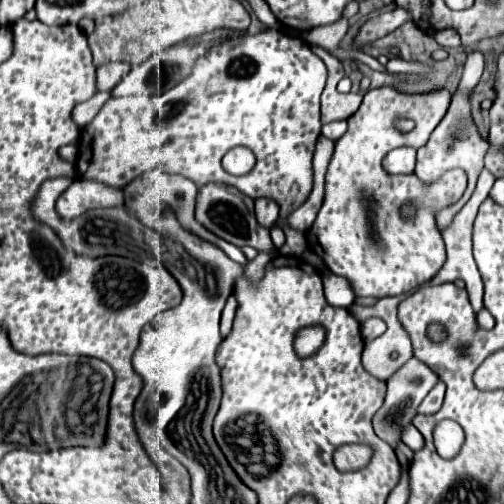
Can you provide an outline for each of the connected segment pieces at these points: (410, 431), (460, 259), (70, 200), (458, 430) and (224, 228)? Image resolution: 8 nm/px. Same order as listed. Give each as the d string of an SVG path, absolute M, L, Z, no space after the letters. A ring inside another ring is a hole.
M412 423L402 429L402 441L404 441L412 451L418 451L418 449L424 445L423 436L416 431L416 427L412 425Z
M484 169L480 179L478 179L478 185L470 197L470 201L464 205L464 209L456 215L456 219L452 221L452 225L448 229L444 229L442 233L442 239L446 243L446 261L444 265L440 267L440 271L426 283L426 285L440 285L440 283L446 283L446 281L456 281L456 279L462 279L466 283L466 291L468 291L468 297L470 297L470 303L474 307L474 311L478 313L482 309L482 279L480 279L480 273L478 273L478 267L476 267L476 261L473 256L473 242L472 242L472 230L474 219L476 219L476 213L478 213L478 207L482 205L482 201L488 197L492 185L494 185L494 175Z
M74 179L74 183L66 189L64 195L56 201L56 211L62 219L72 221L86 213L88 209L108 209L112 205L122 205L124 195L118 189L110 189L108 185L100 185L98 181Z
M444 419L434 429L434 447L440 457L454 457L464 443L464 431L456 421Z
M212 183L212 185L202 185L198 189L198 197L196 197L196 221L200 221L208 231L212 231L214 235L226 239L228 243L236 245L236 247L244 247L250 245L256 251L266 251L272 253L274 245L270 239L270 231L262 229L254 217L252 211L246 209L244 203L244 195L224 183ZM200 205L200 209L198 209Z

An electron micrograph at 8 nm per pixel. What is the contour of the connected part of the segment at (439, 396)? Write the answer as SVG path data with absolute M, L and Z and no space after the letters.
M440 381L428 395L426 399L420 403L418 407L418 413L426 413L426 415L432 415L436 413L440 407L442 407L442 399L444 399L444 391L446 391L446 385Z

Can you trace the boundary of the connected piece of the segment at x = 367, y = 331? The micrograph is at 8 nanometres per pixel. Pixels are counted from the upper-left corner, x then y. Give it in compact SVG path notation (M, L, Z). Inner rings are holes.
M371 318L361 324L361 334L364 340L373 340L386 330L386 324L378 318Z

